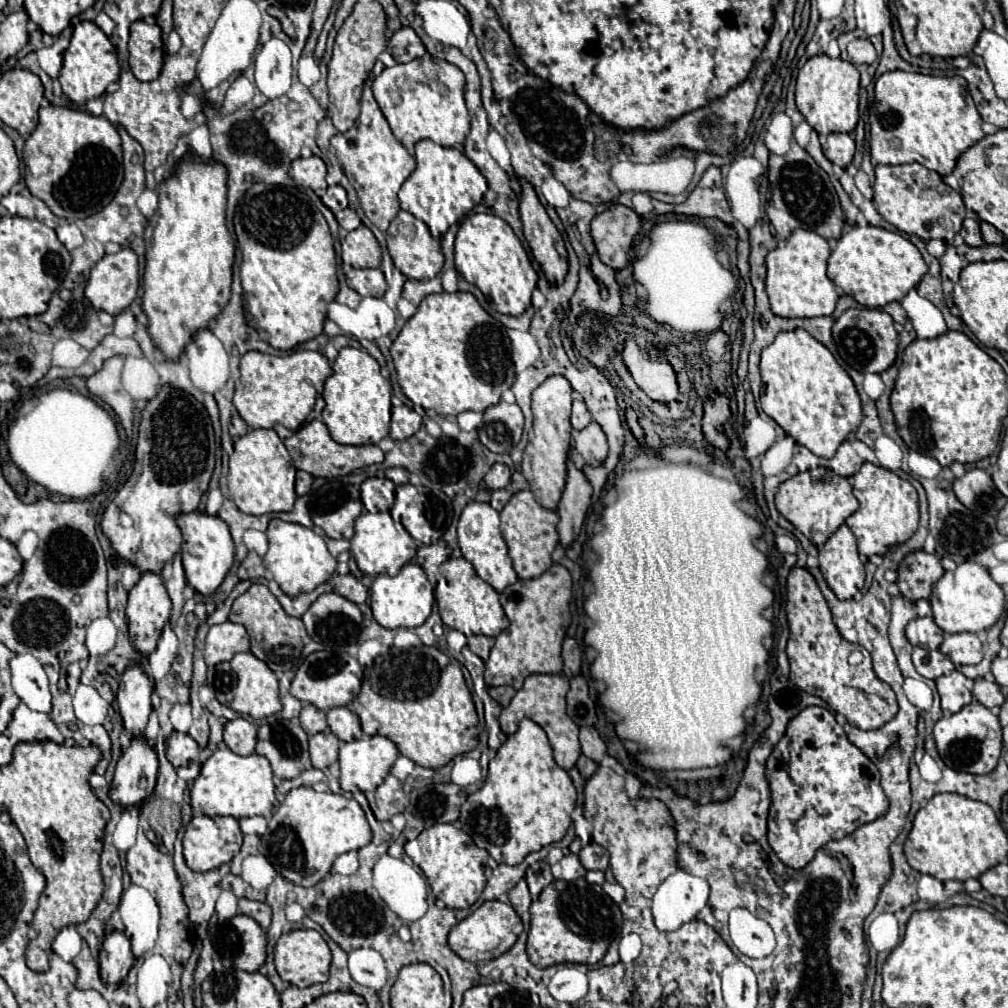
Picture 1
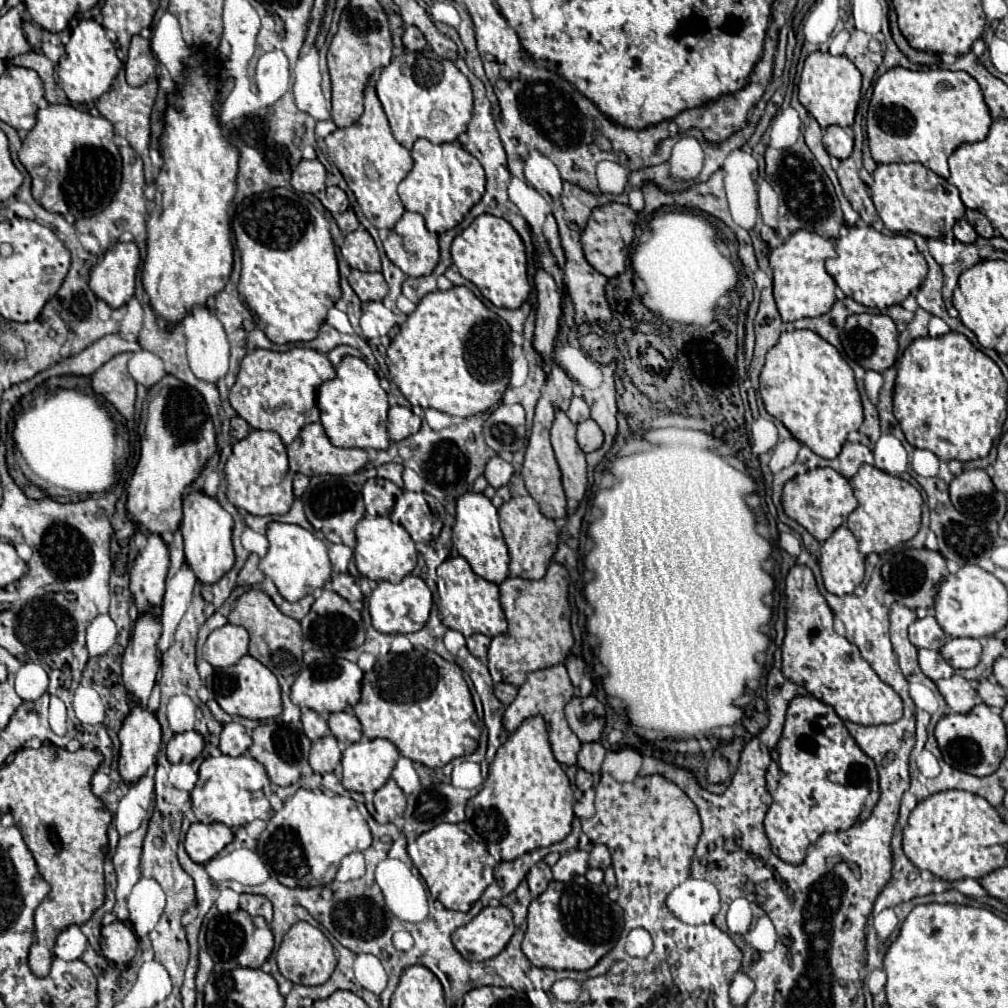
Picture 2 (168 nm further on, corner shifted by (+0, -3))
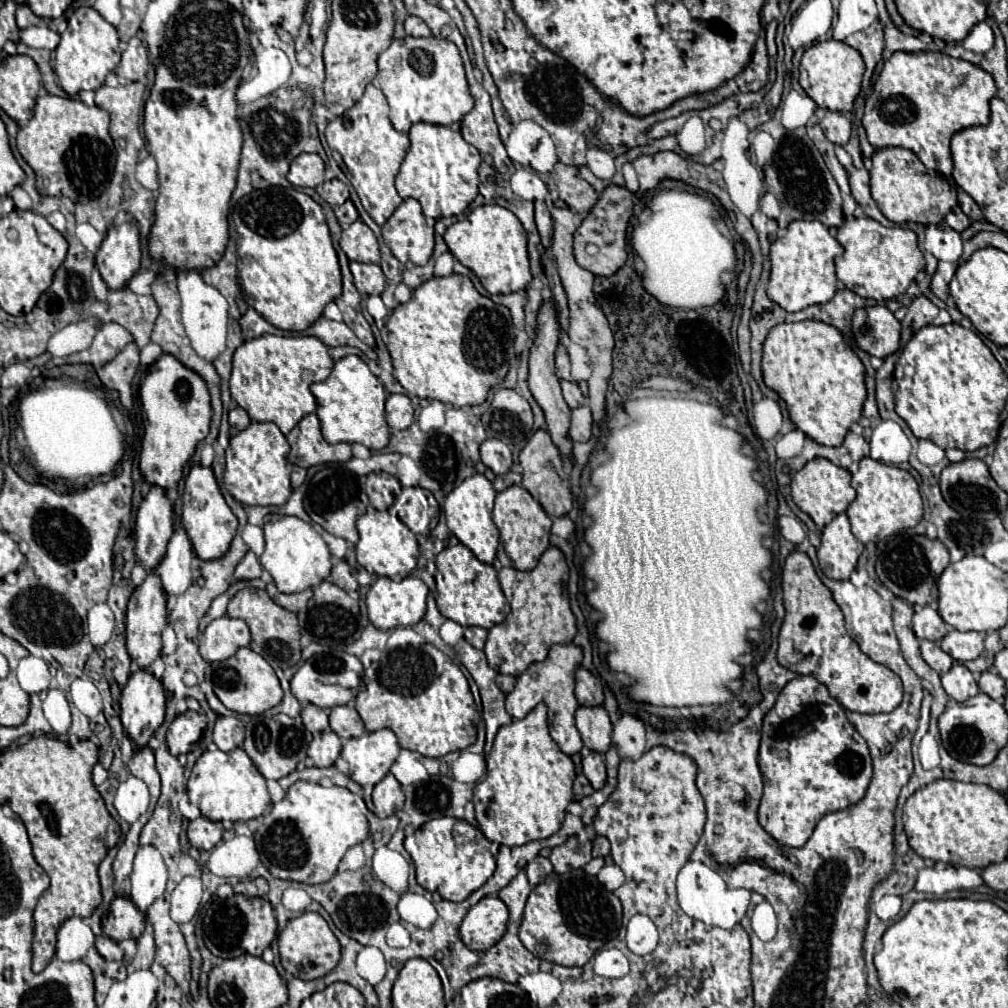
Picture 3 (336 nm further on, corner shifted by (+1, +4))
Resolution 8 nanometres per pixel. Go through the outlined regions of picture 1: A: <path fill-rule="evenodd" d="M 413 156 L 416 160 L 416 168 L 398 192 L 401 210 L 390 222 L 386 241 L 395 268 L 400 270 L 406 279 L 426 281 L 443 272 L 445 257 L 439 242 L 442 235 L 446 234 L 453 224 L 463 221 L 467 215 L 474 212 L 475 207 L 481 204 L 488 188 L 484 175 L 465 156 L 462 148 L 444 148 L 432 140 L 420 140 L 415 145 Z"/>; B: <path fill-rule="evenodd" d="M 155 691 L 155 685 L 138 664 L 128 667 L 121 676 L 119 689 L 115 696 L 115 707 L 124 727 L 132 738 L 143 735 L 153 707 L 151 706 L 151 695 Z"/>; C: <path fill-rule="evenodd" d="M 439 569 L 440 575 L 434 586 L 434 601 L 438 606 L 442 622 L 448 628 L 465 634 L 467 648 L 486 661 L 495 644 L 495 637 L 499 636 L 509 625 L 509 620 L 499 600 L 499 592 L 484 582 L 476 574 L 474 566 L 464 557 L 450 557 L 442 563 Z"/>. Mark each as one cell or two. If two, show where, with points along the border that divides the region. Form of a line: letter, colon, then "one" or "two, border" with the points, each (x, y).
A: two, border (401, 210), (408, 211), (417, 217), (438, 240)
B: one
C: two, border (467, 637), (477, 634), (494, 637)

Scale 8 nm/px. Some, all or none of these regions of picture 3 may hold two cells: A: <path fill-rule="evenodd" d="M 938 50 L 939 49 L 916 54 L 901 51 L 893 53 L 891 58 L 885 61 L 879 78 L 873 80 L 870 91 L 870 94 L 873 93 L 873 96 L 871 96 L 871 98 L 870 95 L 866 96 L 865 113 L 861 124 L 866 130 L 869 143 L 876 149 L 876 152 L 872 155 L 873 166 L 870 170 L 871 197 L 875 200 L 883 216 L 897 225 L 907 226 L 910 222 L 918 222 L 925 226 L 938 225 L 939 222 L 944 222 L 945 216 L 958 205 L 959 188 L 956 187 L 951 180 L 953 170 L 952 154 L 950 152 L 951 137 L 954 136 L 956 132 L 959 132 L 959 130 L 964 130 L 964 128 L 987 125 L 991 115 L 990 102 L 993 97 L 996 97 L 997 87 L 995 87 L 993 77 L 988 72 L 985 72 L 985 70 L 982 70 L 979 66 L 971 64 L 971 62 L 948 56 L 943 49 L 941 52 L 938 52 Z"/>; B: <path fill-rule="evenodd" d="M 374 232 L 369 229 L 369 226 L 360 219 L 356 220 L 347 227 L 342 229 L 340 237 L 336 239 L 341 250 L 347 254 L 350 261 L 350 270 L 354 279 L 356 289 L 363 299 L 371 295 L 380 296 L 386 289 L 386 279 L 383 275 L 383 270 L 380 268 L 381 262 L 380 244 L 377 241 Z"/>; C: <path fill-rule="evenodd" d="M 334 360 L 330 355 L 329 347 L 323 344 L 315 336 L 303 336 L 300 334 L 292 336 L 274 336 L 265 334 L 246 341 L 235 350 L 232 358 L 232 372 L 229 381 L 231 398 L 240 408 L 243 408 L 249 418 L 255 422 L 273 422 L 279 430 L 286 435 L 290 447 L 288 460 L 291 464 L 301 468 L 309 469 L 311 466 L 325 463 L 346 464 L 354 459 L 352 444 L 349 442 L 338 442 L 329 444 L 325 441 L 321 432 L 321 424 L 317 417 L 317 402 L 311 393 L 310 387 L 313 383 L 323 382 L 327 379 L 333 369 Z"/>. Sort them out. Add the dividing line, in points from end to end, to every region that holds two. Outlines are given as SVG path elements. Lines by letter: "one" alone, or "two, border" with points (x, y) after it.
A: two, border (876, 149), (891, 146), (904, 147), (927, 168), (950, 179)
B: two, border (350, 261), (361, 261), (378, 265)
C: two, border (315, 413), (308, 413), (286, 435)

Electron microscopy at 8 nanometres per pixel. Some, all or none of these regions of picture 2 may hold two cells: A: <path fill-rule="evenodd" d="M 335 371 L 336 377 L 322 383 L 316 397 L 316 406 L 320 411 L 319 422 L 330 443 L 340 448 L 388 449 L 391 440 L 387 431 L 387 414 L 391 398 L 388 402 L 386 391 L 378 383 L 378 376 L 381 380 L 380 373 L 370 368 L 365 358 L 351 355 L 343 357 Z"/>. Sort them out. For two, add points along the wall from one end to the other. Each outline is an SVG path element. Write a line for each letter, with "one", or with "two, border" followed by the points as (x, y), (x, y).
A: one

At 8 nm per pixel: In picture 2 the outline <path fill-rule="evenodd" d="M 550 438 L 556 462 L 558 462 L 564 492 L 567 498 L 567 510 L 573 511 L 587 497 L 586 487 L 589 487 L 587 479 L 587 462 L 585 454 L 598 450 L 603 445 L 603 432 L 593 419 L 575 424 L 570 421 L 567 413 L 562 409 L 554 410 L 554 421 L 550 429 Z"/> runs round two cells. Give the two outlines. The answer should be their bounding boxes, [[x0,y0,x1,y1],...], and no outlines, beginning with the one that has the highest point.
[[550,409,587,511],[576,419,603,454]]

